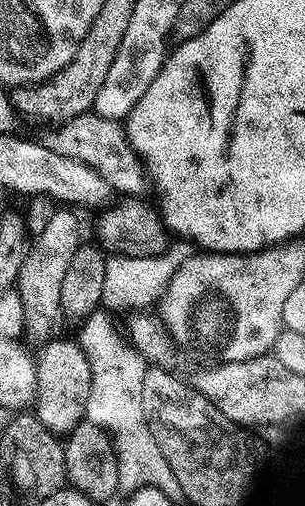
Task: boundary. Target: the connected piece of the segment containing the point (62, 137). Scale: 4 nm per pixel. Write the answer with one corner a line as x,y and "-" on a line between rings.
90,113
75,117
70,123
62,124
54,131
57,132
47,139
47,146
63,157
83,161
83,165
98,171
114,192
125,197
141,197
146,194
145,190
150,190
151,176
129,140
129,134
118,120

